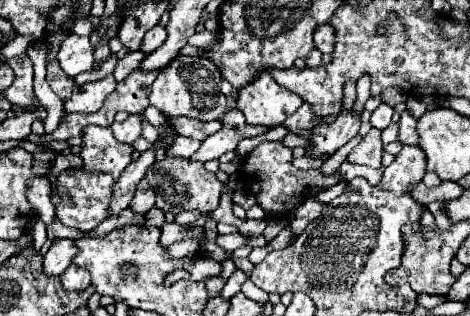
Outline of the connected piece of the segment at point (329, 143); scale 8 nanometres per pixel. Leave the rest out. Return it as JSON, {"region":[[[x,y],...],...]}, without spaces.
{"region":[[[342,109],[332,123],[320,123],[320,127],[312,129],[312,151],[306,151],[306,155],[330,157],[336,149],[358,135],[361,122],[360,114],[353,115],[353,110],[346,112]]]}

